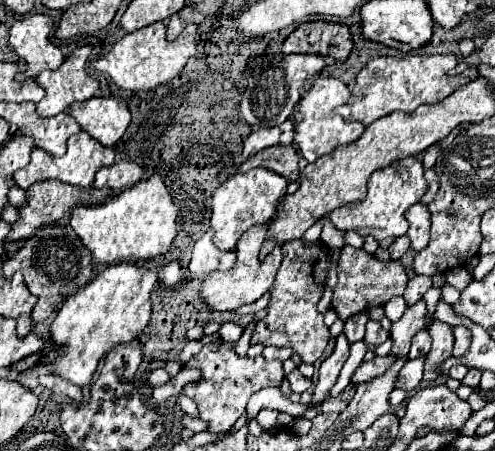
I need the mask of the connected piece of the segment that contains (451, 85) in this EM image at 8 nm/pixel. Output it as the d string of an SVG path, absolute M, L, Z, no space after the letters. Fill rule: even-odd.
M453 54L445 56L405 56L405 58L375 58L371 60L359 74L357 84L353 88L353 96L347 102L347 108L337 108L337 114L341 114L345 120L359 120L365 126L373 120L387 116L395 110L401 112L415 112L425 102L439 102L447 98L451 92L455 92L461 84L467 84L469 80L475 80L479 76L477 68L467 68L459 76L449 76L449 70L457 66L457 58Z

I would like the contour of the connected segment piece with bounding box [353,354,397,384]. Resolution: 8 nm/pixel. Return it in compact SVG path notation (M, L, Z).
M391 354L389 356L383 356L383 358L377 356L377 358L369 360L369 362L361 362L361 366L353 374L353 384L369 382L369 380L373 380L377 376L383 376L393 366L393 362L397 362L397 358L391 356Z

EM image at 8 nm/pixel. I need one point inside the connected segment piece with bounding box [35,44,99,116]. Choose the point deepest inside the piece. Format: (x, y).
(70, 82)

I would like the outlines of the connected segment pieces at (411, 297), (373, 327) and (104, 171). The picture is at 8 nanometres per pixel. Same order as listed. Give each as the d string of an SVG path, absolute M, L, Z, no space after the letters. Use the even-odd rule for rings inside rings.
M417 274L417 276L413 276L413 278L409 280L403 298L405 298L407 304L411 306L411 304L415 304L417 300L423 298L423 294L427 292L429 286L431 286L431 276L421 276L421 274Z
M369 320L369 322L367 322L367 332L365 332L365 342L367 342L367 344L379 346L379 344L383 344L387 338L389 338L389 332L385 332L379 322L375 322L375 320Z
M115 162L109 168L101 168L95 176L93 186L95 188L113 188L113 190L125 190L133 184L137 184L145 174L145 168L135 162Z

